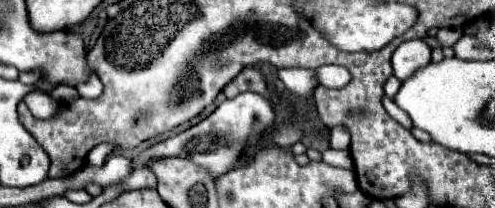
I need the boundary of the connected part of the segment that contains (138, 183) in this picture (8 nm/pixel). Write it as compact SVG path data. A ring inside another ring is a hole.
M140 168L140 170L134 170L134 174L130 174L130 178L126 178L126 182L120 182L118 186L110 186L110 188L134 190L134 188L146 188L146 186L156 188L156 176L148 168Z

